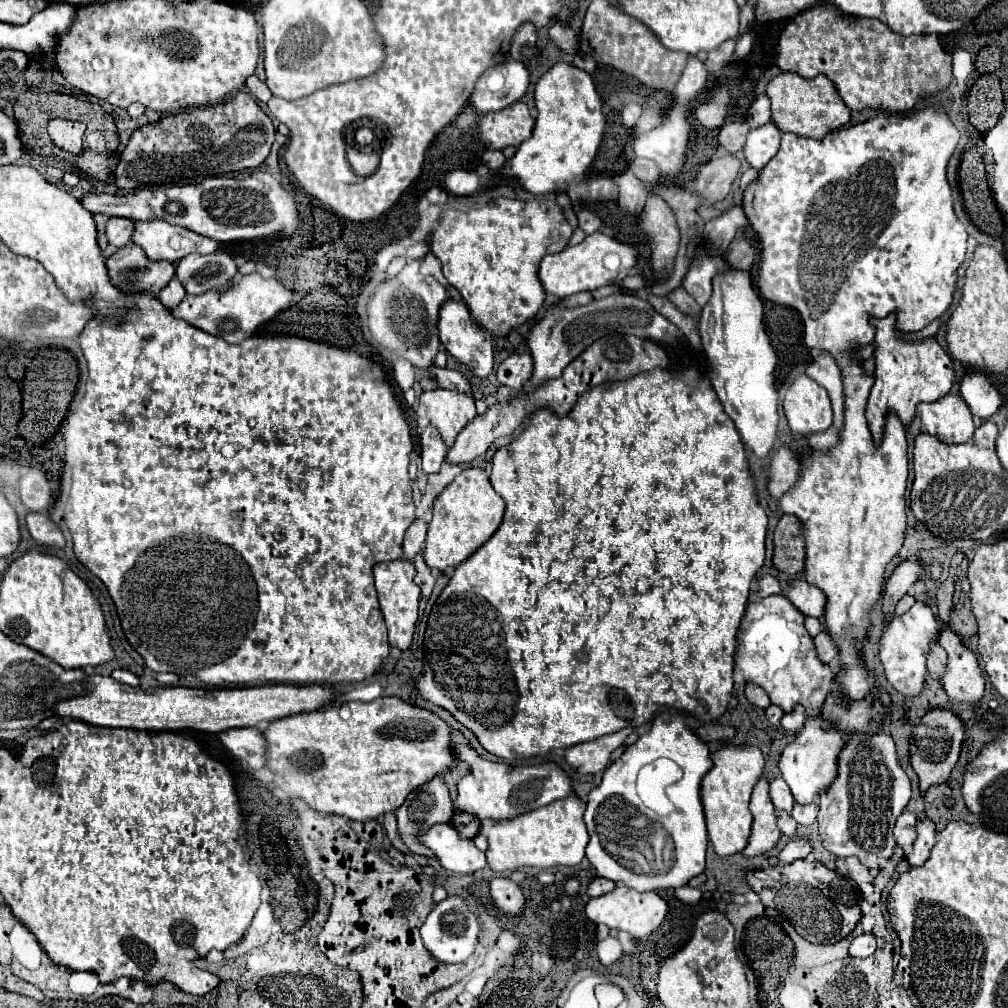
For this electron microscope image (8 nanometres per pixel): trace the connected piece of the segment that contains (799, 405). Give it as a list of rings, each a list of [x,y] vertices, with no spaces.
[[[801,375],[791,383],[783,401],[783,409],[791,433],[797,437],[825,431],[833,423],[831,399],[825,387],[821,387],[807,375]]]

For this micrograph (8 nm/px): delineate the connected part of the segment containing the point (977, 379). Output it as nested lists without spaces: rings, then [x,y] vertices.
[[[969,373],[963,377],[961,397],[969,405],[971,413],[981,421],[989,419],[1003,405],[999,391],[989,383],[983,373]]]

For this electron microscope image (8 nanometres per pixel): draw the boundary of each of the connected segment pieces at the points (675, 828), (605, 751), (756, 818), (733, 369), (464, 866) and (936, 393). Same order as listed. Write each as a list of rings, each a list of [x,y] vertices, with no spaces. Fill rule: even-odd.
[[[679,711],[657,713],[651,731],[629,745],[623,755],[605,769],[601,785],[589,793],[585,825],[590,840],[585,856],[597,873],[605,879],[613,879],[617,885],[627,885],[637,891],[677,889],[687,885],[691,877],[703,873],[709,839],[701,803],[701,781],[711,767],[709,745],[687,727],[687,715]],[[659,757],[667,757],[683,769],[683,779],[675,785],[677,811],[667,817],[645,807],[635,793],[639,769]]]
[[[625,727],[625,729],[617,731],[617,733],[603,735],[603,737],[595,739],[595,741],[573,745],[573,747],[565,749],[565,759],[579,773],[599,773],[599,771],[603,771],[609,765],[611,753],[619,745],[623,745],[623,741],[633,731],[635,731],[633,727]]]
[[[765,777],[759,779],[759,783],[751,793],[749,809],[753,813],[753,829],[751,829],[749,845],[743,849],[743,855],[755,857],[773,849],[781,837],[781,831],[775,819],[775,807],[769,797],[769,779]]]
[[[725,271],[713,279],[713,295],[701,311],[701,341],[707,355],[713,389],[733,419],[743,443],[759,459],[765,459],[777,441],[777,403],[775,365],[777,355],[763,325],[763,305],[753,289],[751,275],[745,271]]]
[[[451,823],[431,827],[423,837],[425,839],[421,839],[421,843],[425,843],[435,853],[447,871],[475,873],[487,865],[485,853],[475,847],[473,839],[463,839]]]
[[[889,313],[883,319],[871,319],[871,325],[875,327],[875,383],[869,393],[867,401],[867,421],[873,435],[873,443],[881,445],[881,439],[885,435],[885,423],[887,415],[895,413],[903,427],[909,429],[917,411],[917,405],[921,401],[937,401],[943,395],[949,393],[953,387],[955,371],[953,361],[945,353],[945,349],[933,339],[901,339],[901,333],[897,329],[897,317]]]

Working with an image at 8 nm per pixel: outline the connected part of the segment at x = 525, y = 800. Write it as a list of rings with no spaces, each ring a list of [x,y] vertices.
[[[453,745],[455,755],[461,761],[467,761],[473,769],[469,775],[465,775],[457,785],[457,801],[453,803],[455,809],[463,809],[477,819],[511,819],[521,813],[533,811],[537,807],[545,807],[551,801],[565,799],[573,795],[573,781],[571,777],[555,763],[545,761],[539,765],[507,765],[497,761],[483,759],[473,747],[469,745]]]

